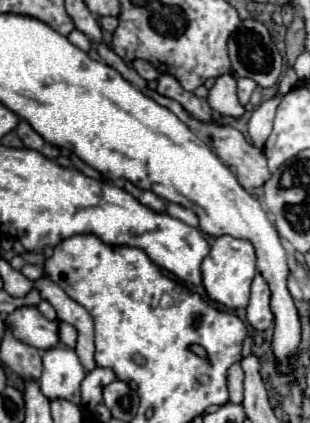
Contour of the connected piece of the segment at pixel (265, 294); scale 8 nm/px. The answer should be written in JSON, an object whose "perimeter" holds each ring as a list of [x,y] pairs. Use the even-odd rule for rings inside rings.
{"perimeter":[[[256,274],[252,282],[250,304],[246,306],[246,320],[254,330],[266,330],[274,324],[274,316],[270,310],[270,290],[260,274]]]}

